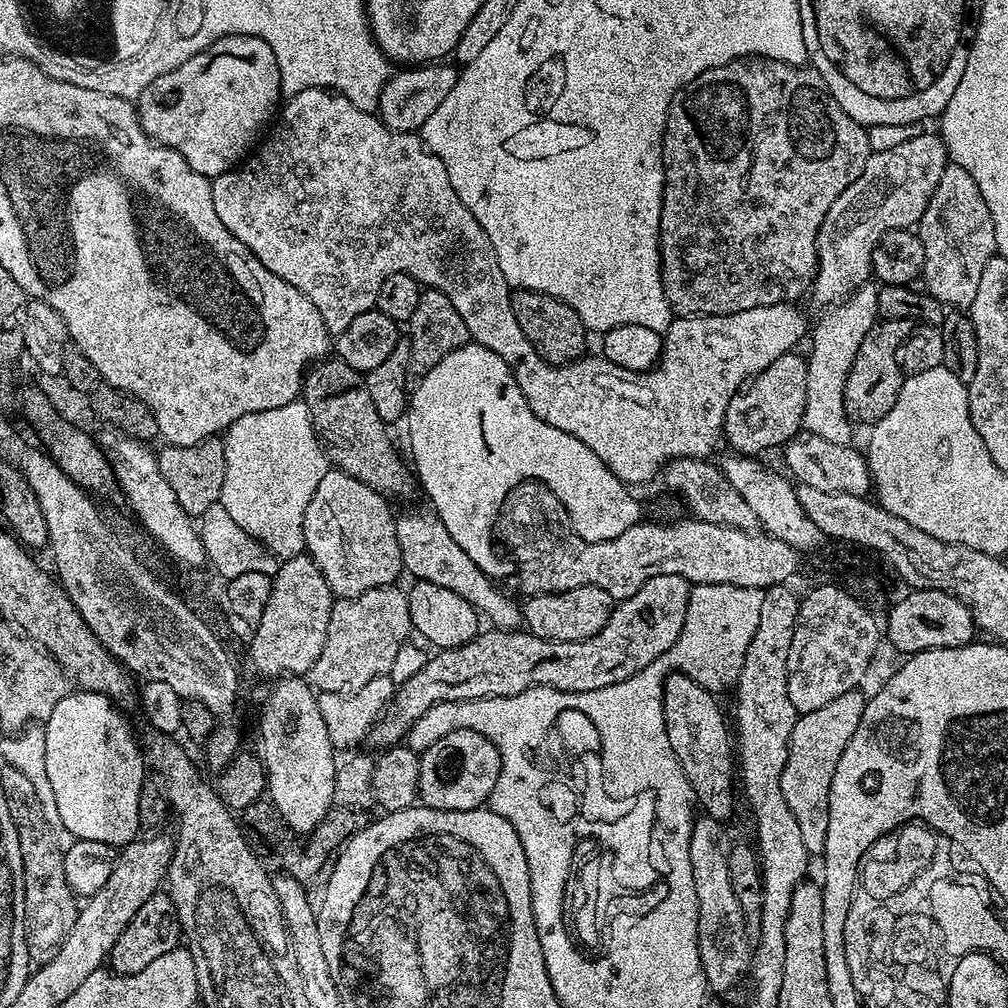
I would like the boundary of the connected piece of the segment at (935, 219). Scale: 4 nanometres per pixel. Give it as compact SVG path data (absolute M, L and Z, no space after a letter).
M950 162L944 167L942 178L938 178L938 186L934 186L934 194L920 219L918 235L925 247L922 283L924 282L923 287L927 293L953 309L971 309L974 294L978 294L978 282L982 282L982 270L986 270L986 262L990 262L997 251L994 242L994 218L990 218L986 198L982 198L982 190L978 190L974 178L970 178L970 174L962 170L962 166Z

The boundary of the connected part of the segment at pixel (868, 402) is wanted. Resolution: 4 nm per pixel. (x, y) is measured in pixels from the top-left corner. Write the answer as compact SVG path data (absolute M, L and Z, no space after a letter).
M881 319L872 327L870 334L862 338L858 354L854 354L854 366L850 366L850 374L846 378L844 405L849 420L857 425L871 426L886 414L890 414L890 406L898 402L898 394L905 377L898 366L896 351L898 346L902 346L902 342L906 342L913 327L911 320Z

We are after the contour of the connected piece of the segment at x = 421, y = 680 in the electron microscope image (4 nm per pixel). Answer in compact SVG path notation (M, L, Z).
M658 574L658 578L650 578L638 586L633 596L619 601L606 626L602 626L594 638L578 642L538 638L527 630L484 630L462 646L439 649L429 655L426 666L422 666L414 678L406 678L406 682L393 691L380 719L367 732L367 743L372 743L376 750L399 745L407 737L410 726L414 726L430 706L442 702L513 696L531 688L585 692L614 686L614 682L626 682L626 678L653 664L678 642L686 622L691 589L688 580L678 574Z

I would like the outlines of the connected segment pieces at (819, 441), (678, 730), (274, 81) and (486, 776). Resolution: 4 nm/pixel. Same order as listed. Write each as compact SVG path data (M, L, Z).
M812 433L797 435L783 449L787 466L785 469L797 483L817 487L821 491L865 496L872 488L867 457L852 446L841 441L824 439Z
M671 672L664 680L663 717L666 718L671 749L690 782L693 797L703 815L726 822L734 810L736 760L730 726L729 723L727 726L717 700L715 693L681 672Z
M253 36L222 37L190 62L182 62L178 70L154 78L135 101L140 129L157 144L182 154L198 174L209 178L232 171L253 151L281 104L274 50Z
M459 728L442 738L438 738L424 752L419 753L420 769L418 770L418 800L425 808L434 810L474 810L481 807L482 802L489 799L494 790L494 782L498 782L500 773L500 755L488 739L474 730Z

